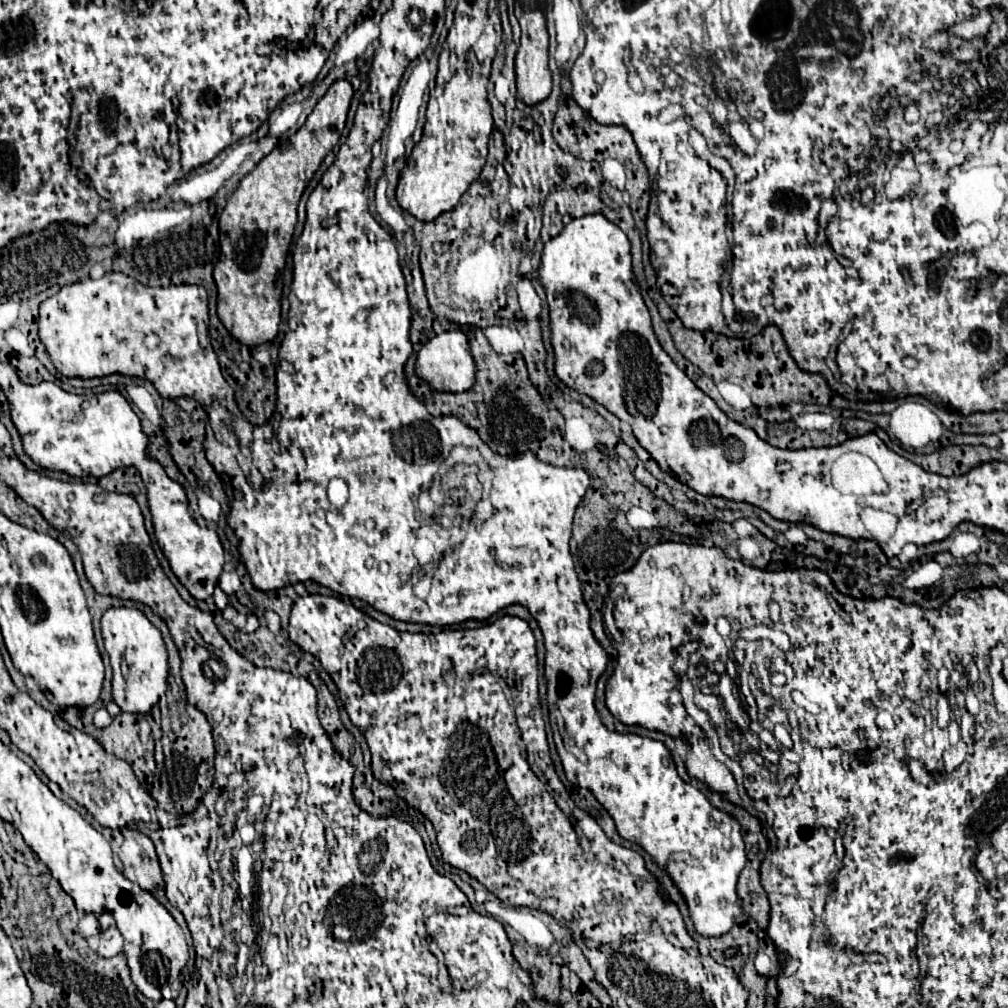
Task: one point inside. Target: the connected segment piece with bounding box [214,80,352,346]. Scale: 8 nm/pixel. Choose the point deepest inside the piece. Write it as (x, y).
(256, 227)

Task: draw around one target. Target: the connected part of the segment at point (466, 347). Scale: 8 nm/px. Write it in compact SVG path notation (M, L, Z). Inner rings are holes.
M446 330L430 338L424 348L418 352L416 372L438 392L466 392L476 382L476 364L470 354L470 344L464 332Z

